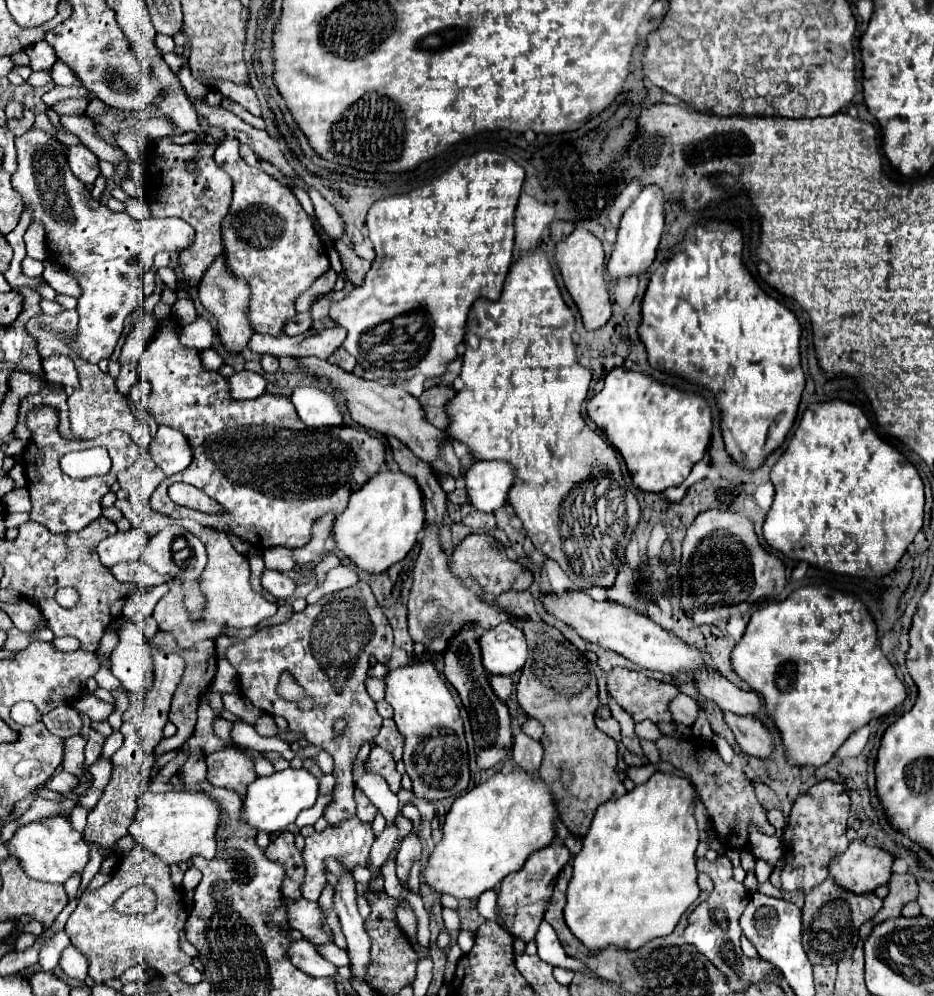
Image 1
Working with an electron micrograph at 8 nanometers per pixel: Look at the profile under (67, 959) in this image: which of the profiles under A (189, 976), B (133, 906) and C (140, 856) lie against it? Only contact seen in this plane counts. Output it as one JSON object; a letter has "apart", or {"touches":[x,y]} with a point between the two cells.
{"A":"apart","B":"apart","C":{"touches":[84,956]}}

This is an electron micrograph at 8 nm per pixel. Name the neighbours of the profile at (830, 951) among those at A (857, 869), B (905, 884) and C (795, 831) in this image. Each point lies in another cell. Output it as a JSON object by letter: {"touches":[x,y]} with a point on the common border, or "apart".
{"A":{"touches":[847,889]},"B":{"touches":[878,911]},"C":{"touches":[816,885]}}

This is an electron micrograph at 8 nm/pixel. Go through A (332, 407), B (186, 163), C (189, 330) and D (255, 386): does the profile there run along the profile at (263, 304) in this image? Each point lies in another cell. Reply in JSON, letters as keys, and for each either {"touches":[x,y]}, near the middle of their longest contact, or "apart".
{"A":"apart","B":{"touches":[231,196]},"C":"apart","D":"apart"}

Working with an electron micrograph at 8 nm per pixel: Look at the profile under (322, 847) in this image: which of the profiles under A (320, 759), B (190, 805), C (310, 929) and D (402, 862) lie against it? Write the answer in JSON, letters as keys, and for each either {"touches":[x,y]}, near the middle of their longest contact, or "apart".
{"A":"apart","B":"apart","C":{"touches":[308,899]},"D":"apart"}

